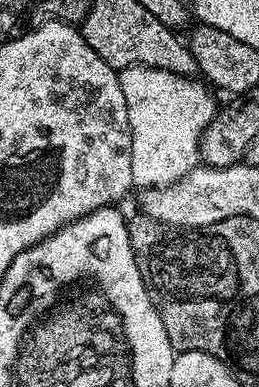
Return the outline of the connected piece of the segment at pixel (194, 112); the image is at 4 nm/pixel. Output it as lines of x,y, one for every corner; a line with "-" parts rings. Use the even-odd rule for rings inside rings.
130,66
119,69
118,75
130,118
132,160
156,160
156,152
192,152
194,142
200,142
206,126
218,111
218,103
211,96
213,93
199,79
179,76
176,72
167,72
161,68

